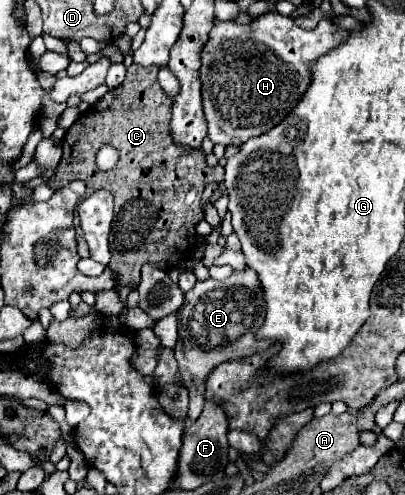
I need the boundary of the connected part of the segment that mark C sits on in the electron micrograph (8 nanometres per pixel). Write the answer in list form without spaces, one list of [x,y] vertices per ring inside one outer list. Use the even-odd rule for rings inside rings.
[[[132,64],[124,82],[110,90],[94,110],[76,120],[62,140],[62,162],[48,182],[58,190],[72,180],[82,180],[87,195],[100,188],[114,194],[116,220],[112,228],[112,262],[108,266],[116,272],[120,286],[136,286],[140,282],[140,268],[146,262],[162,270],[172,270],[192,254],[196,246],[194,226],[204,218],[200,210],[202,192],[208,184],[220,184],[224,180],[224,168],[208,166],[202,148],[184,152],[180,144],[174,144],[168,132],[172,102],[156,80],[158,70],[158,66],[140,68]],[[102,144],[110,144],[120,152],[120,160],[110,172],[102,172],[96,166],[96,154]],[[182,234],[190,238],[188,248],[180,248],[174,238]]]

